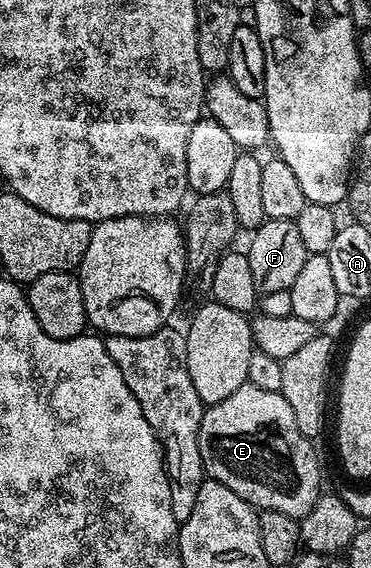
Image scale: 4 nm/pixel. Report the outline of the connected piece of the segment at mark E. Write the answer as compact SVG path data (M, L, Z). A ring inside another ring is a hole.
M247 381L237 388L233 396L225 396L217 404L206 407L203 411L201 428L199 429L199 447L203 461L203 473L212 482L225 484L225 488L233 488L241 500L245 500L256 511L272 510L285 516L302 520L319 499L319 458L315 455L312 439L305 437L297 428L297 420L293 420L293 408L289 408L289 400L279 392L265 392L265 388L257 388Z

